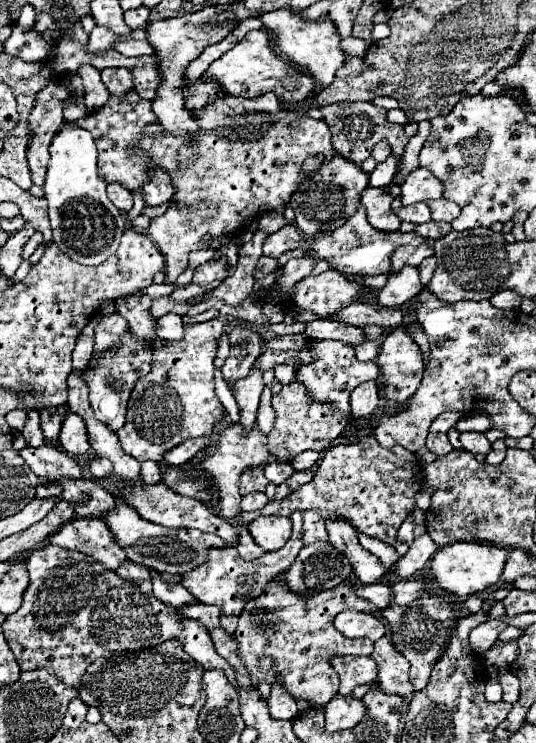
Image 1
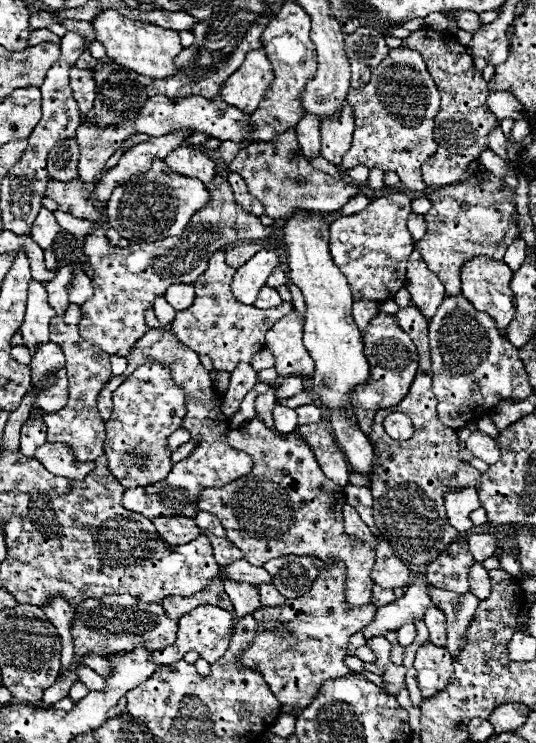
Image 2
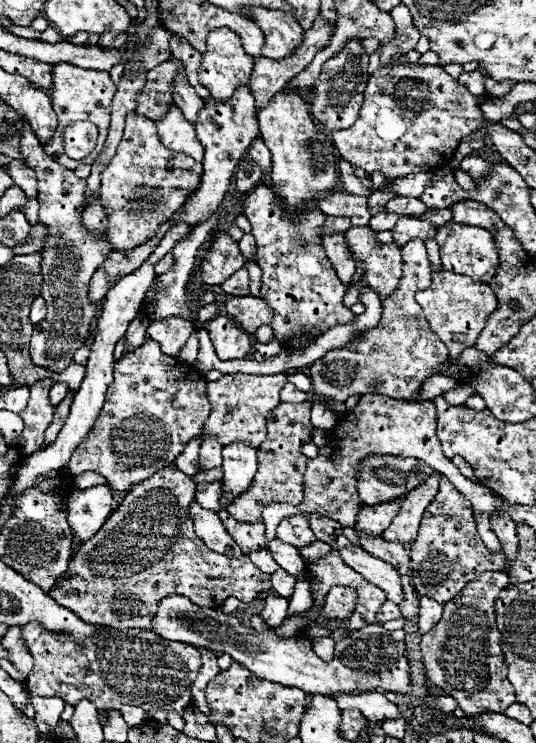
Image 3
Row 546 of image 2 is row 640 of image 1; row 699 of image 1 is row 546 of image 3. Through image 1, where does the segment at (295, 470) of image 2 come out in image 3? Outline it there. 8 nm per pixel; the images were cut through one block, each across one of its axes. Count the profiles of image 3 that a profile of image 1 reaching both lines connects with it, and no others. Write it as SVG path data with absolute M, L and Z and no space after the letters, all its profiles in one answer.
M316 540L316 542L308 544L308 546L302 546L302 548L300 548L300 556L302 556L302 560L310 566L310 564L318 562L322 556L326 556L330 550L332 550L330 544L322 544L320 540Z

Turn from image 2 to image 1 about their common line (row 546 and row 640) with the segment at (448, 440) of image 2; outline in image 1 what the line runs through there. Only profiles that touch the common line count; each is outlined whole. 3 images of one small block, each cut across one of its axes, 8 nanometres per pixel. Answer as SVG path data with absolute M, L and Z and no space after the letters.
M428 596L428 598L414 600L410 606L394 606L392 604L386 610L382 610L382 618L388 624L390 638L396 646L396 650L400 650L400 654L404 654L406 660L412 664L410 666L410 682L412 682L414 690L422 690L428 684L432 666L436 664L438 656L442 654L442 648L446 648L450 628L456 624L452 606L448 602L444 602L444 598Z

